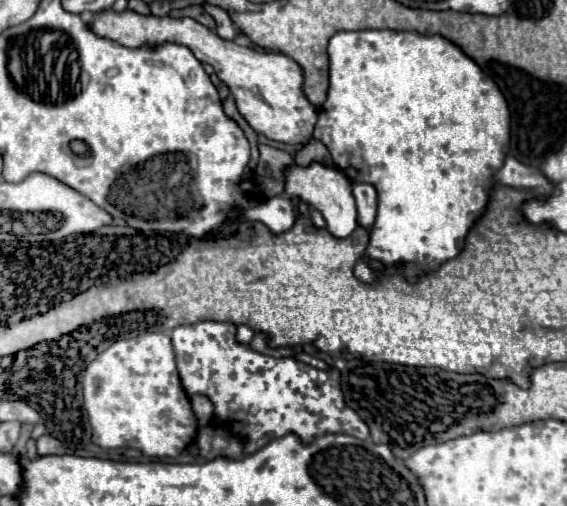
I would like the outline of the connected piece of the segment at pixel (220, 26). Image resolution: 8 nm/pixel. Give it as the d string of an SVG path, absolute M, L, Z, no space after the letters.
M205 3L203 7L205 7L205 11L215 19L219 37L237 37L237 35L239 35L239 31L235 29L233 21L229 19L229 15L227 15L223 9L219 9L219 7L215 7L215 5L207 5L207 3Z

